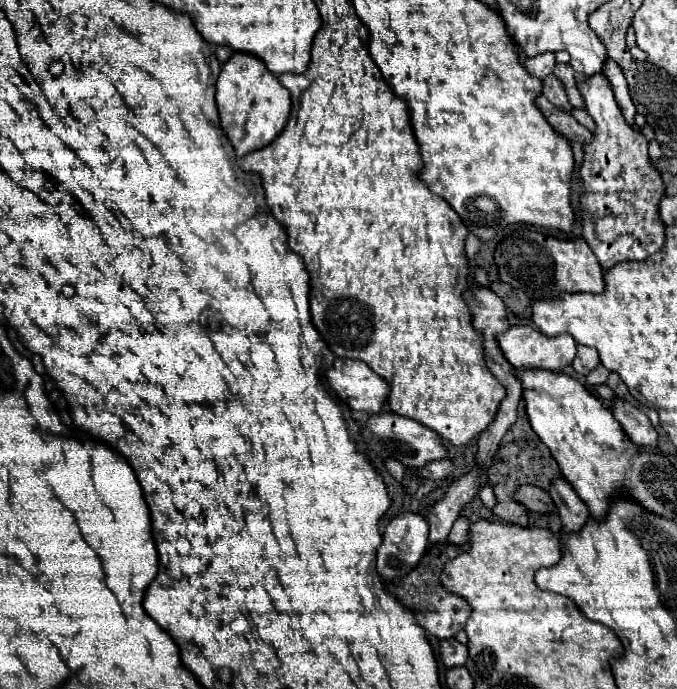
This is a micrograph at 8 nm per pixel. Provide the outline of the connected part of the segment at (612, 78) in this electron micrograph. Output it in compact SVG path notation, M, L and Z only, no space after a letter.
M608 59L608 61L604 63L602 73L608 77L608 81L610 81L612 89L614 89L614 97L616 97L616 101L618 101L618 105L620 105L620 109L622 109L624 117L626 117L626 123L628 123L628 125L632 125L632 127L636 127L634 120L636 108L634 103L632 103L632 99L630 99L628 83L626 83L626 77L624 77L622 69L620 69L612 59Z

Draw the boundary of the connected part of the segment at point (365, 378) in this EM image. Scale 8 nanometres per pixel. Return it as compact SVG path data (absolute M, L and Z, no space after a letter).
M336 357L332 367L326 371L326 381L332 387L332 391L354 411L366 411L366 413L378 413L384 405L384 395L388 395L388 383L380 379L380 375L372 375L368 371L366 363L354 361L354 359L340 359Z

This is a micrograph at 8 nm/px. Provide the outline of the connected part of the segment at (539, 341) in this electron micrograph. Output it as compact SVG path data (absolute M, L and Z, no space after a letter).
M528 325L510 327L506 333L498 335L498 343L512 367L560 371L576 357L576 341L572 335L546 337Z

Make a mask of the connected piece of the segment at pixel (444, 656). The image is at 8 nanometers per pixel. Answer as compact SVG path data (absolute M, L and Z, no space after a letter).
M456 639L440 641L440 659L448 669L464 665L466 657L468 657L468 647L466 645L458 643Z

